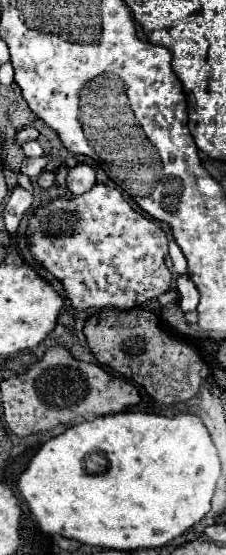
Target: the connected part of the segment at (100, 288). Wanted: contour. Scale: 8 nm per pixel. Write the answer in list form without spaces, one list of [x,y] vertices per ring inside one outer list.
[[[95,185],[81,197],[61,197],[49,205],[33,209],[27,221],[27,243],[37,263],[49,271],[65,289],[73,309],[121,309],[131,311],[147,299],[155,299],[171,285],[171,273],[165,265],[167,235],[157,221],[133,211],[123,195],[107,185]]]

